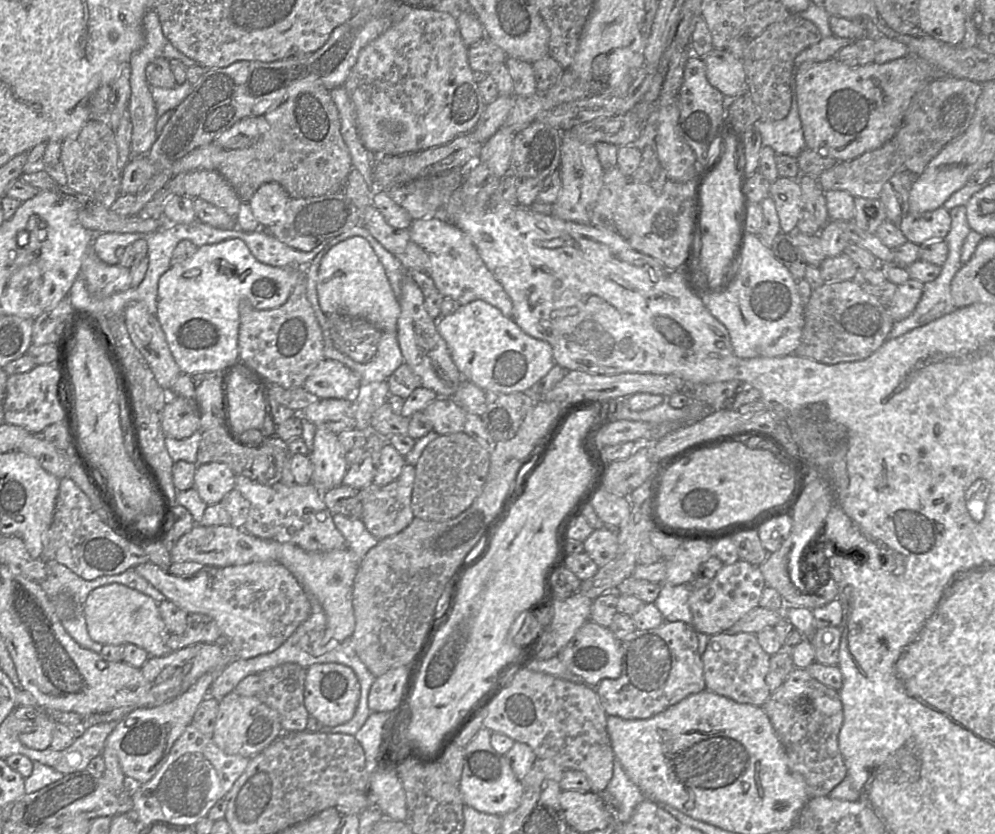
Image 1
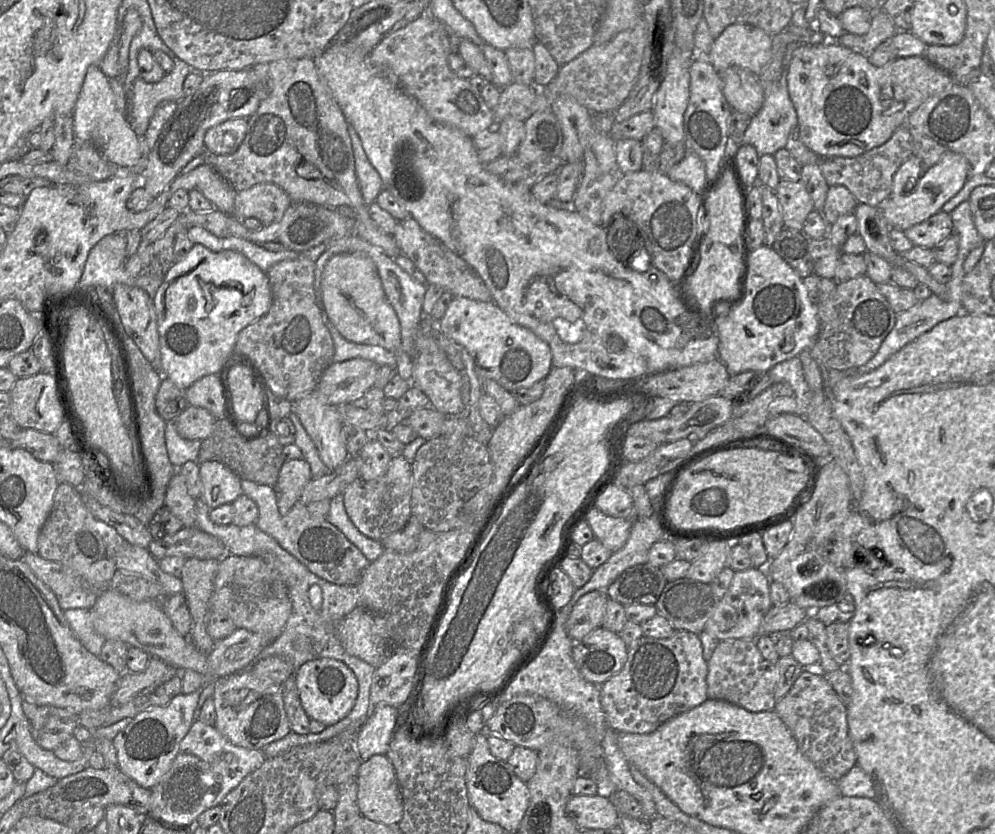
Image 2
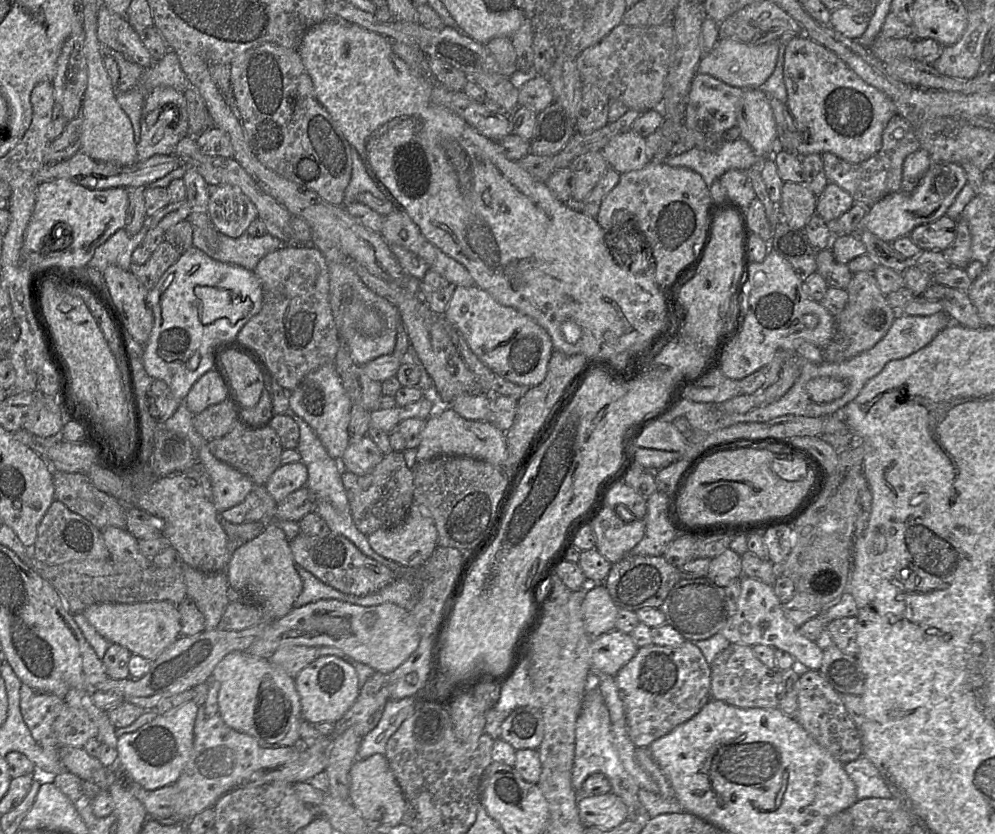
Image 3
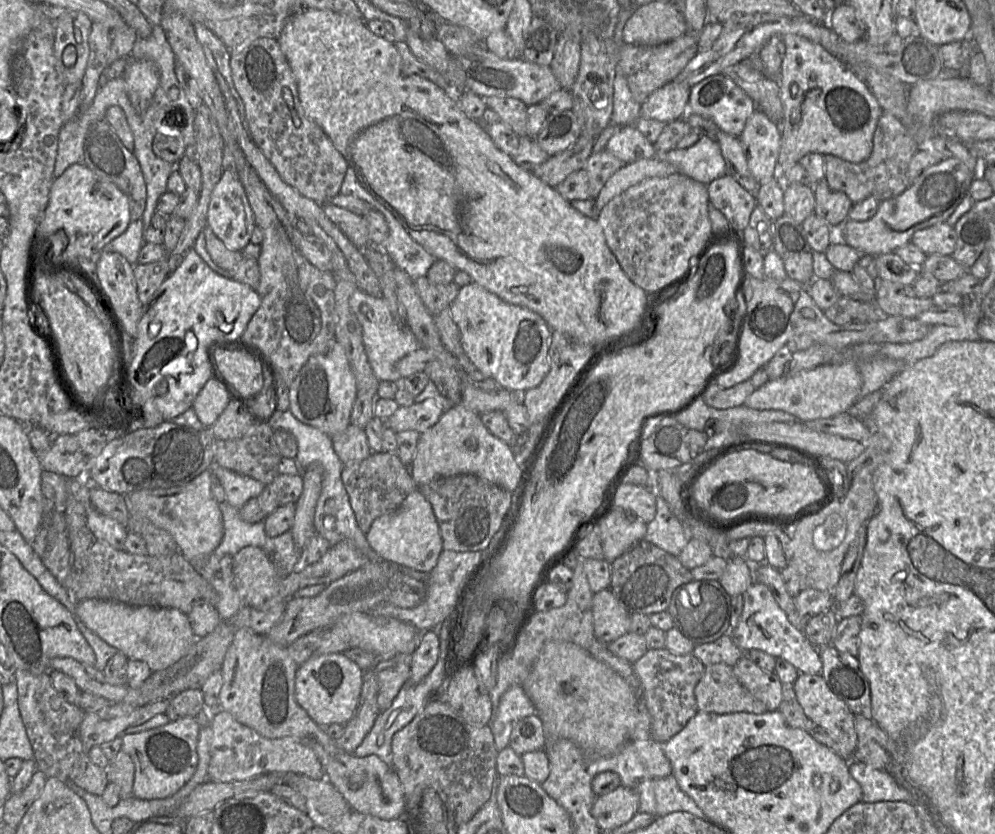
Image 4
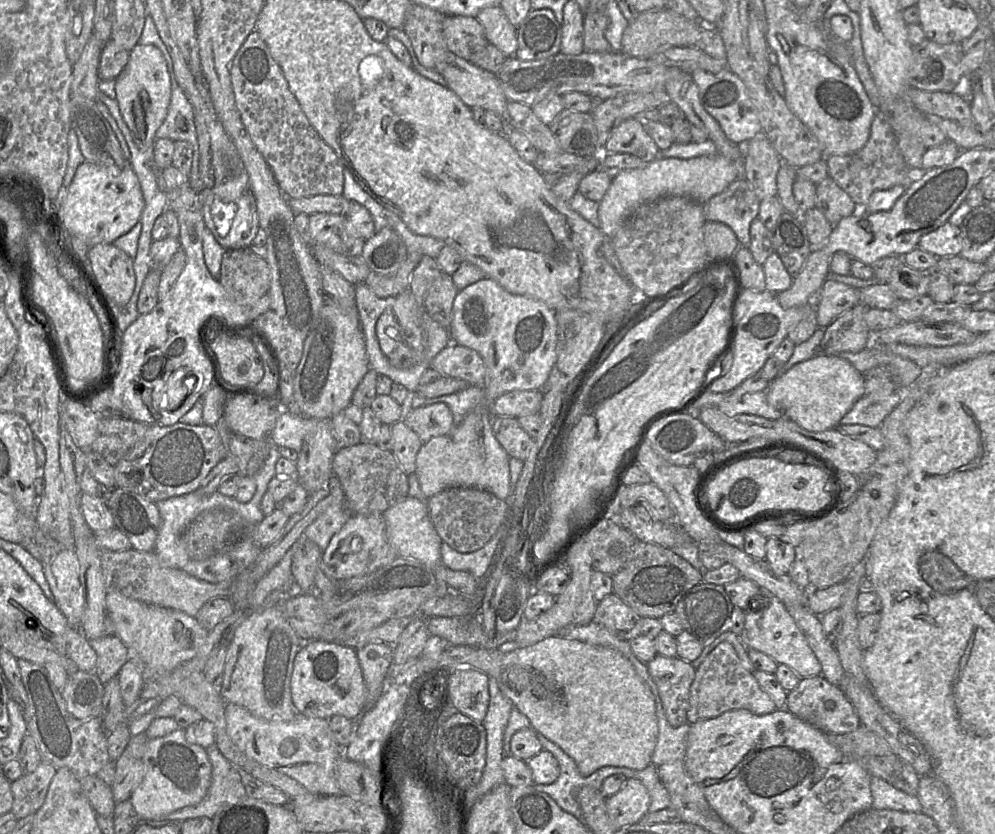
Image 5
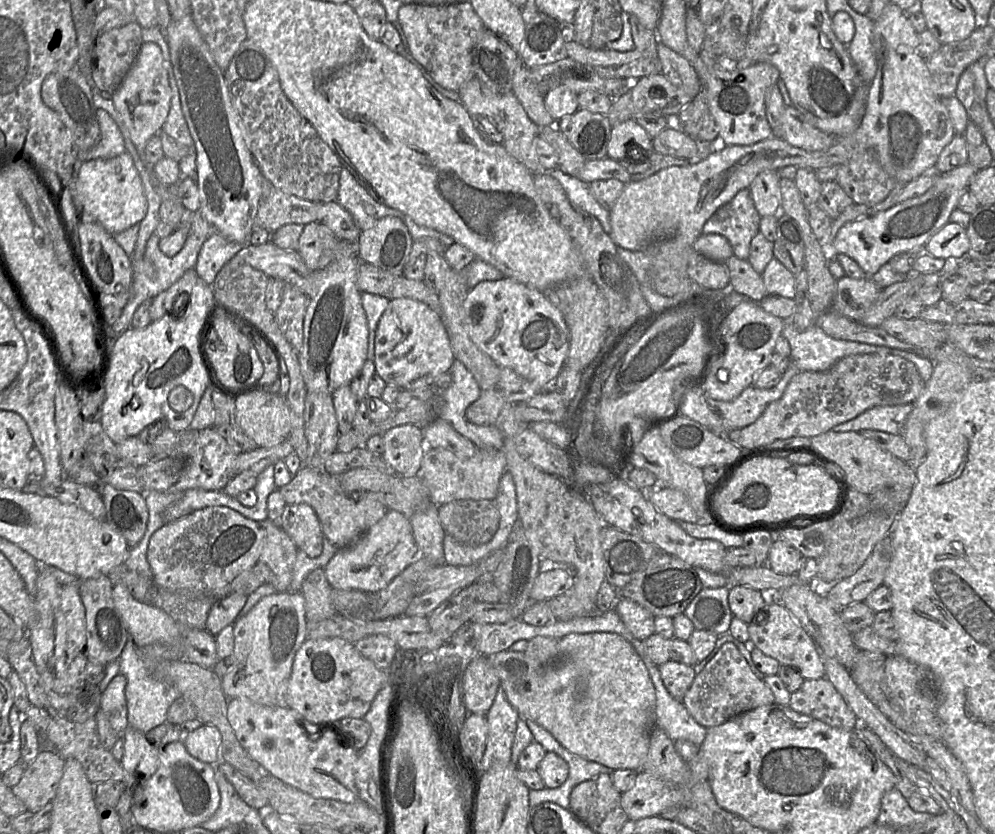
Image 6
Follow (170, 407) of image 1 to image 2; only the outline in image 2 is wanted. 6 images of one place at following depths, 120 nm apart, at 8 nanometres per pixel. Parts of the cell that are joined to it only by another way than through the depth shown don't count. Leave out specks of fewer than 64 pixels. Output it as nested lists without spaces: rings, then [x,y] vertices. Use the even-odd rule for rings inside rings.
[[[188,405],[176,418],[179,435],[185,439],[203,441],[214,430],[216,418],[205,408]]]

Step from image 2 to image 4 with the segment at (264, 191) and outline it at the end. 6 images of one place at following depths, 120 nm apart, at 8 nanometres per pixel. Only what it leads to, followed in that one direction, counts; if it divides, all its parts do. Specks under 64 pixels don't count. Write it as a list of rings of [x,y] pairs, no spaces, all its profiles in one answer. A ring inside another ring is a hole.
[[[225,168],[215,185],[207,211],[207,225],[230,250],[242,251],[251,242],[255,218],[236,168]]]

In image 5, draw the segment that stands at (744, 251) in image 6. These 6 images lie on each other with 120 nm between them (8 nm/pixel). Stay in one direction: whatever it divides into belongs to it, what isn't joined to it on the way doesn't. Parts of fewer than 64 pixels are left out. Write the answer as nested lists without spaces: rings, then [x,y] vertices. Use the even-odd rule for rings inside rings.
[[[738,177],[723,192],[703,204],[704,218],[727,225],[734,232],[739,248],[748,248],[750,225],[758,217],[759,202],[744,177]]]

